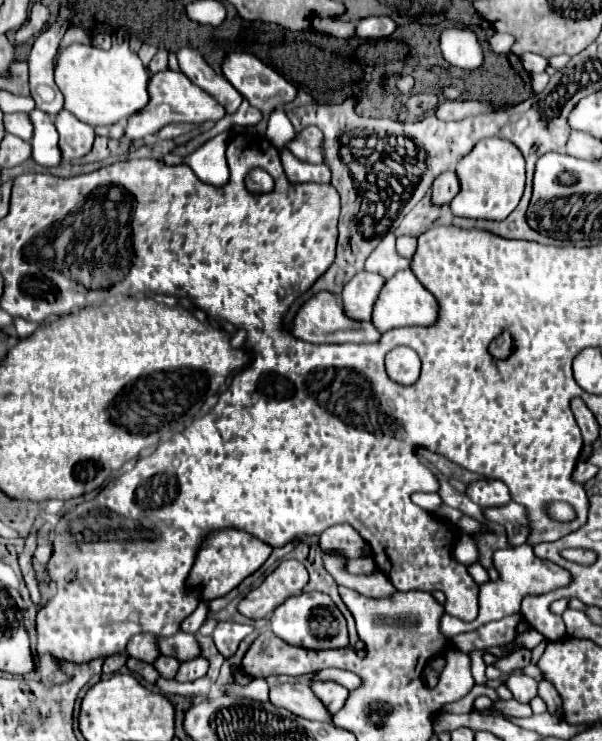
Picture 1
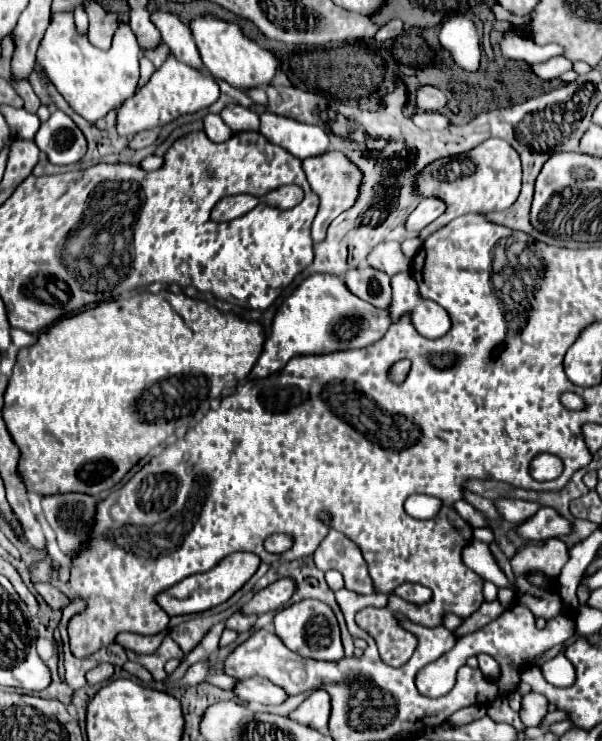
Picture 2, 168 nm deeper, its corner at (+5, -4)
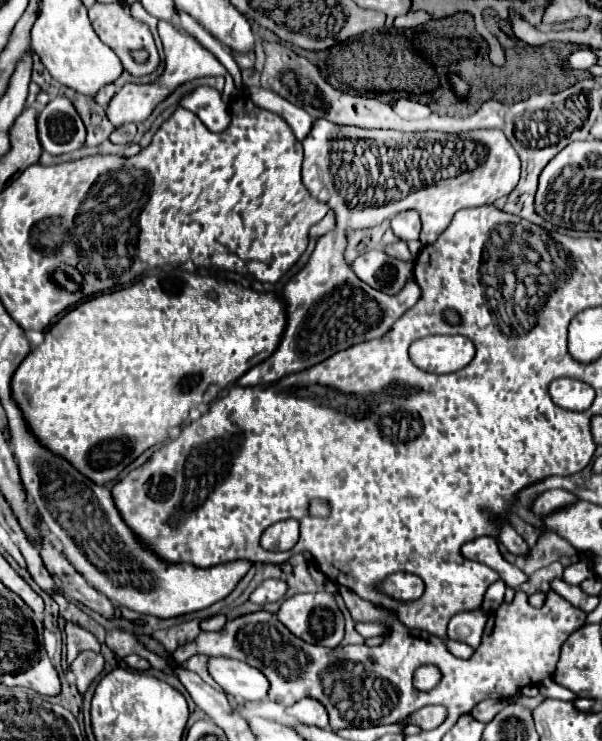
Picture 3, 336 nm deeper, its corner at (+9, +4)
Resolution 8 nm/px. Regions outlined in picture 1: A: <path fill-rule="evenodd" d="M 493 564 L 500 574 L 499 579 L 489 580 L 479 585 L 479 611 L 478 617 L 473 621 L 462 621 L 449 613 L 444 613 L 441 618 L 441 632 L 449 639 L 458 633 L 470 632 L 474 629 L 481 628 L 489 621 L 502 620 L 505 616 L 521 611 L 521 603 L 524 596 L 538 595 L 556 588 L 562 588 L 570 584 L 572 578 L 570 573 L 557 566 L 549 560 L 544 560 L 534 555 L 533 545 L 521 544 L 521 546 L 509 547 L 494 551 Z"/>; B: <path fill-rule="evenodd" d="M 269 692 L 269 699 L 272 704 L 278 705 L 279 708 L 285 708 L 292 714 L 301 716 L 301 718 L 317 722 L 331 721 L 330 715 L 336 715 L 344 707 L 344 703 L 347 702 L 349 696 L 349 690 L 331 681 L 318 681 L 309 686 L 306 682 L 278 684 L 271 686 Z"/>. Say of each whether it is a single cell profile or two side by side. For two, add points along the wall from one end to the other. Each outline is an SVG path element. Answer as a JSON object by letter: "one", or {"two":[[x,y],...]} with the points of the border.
{"A":"one","B":{"two":[[310,684],[311,691],[330,714]]}}

